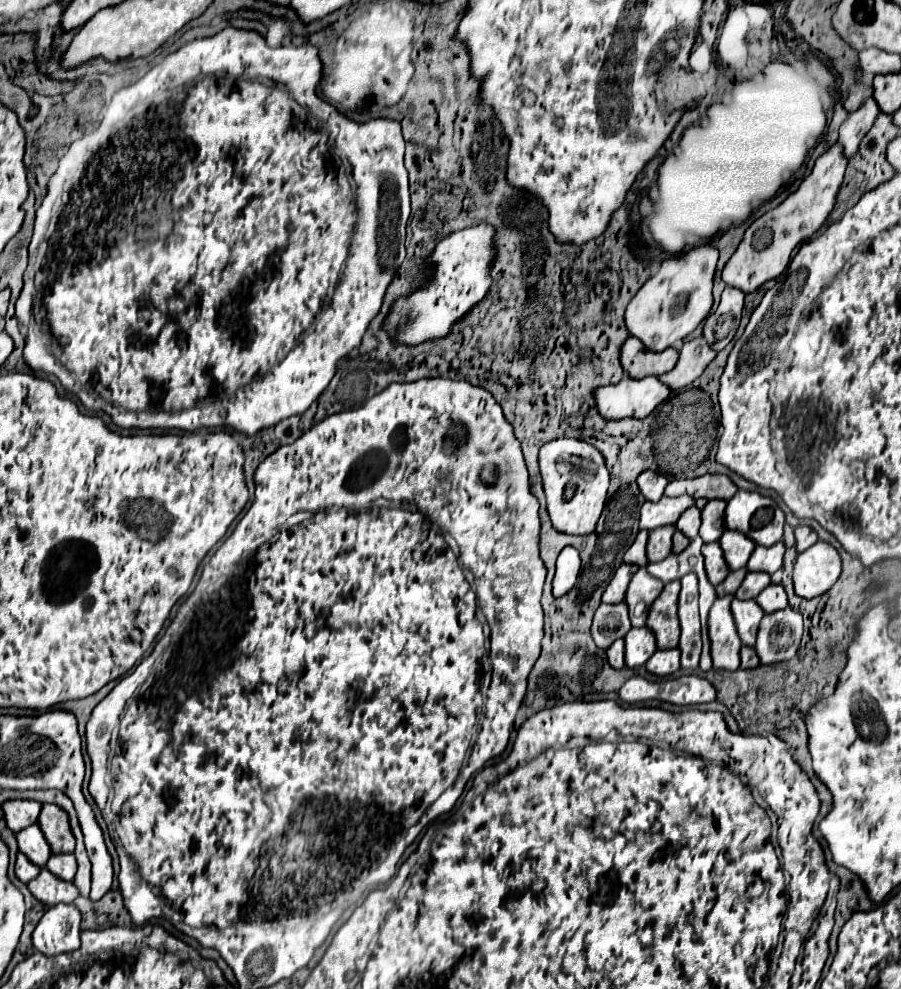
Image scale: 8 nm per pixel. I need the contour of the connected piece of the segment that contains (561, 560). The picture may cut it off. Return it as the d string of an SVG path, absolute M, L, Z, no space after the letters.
M566 546L556 562L556 574L552 580L552 594L556 598L564 596L578 580L578 572L580 572L580 554L576 548Z

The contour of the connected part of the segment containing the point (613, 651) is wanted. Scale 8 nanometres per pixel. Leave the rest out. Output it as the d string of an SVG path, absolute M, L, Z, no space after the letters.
M616 640L608 650L608 662L612 668L622 668L624 666L624 640Z

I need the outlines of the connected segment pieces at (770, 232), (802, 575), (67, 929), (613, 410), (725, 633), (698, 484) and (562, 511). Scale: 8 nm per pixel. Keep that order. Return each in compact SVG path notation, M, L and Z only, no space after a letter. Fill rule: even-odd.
M838 142L830 146L824 154L820 154L814 164L814 170L802 180L798 190L792 192L780 206L768 210L766 214L762 214L758 220L750 224L738 250L732 254L732 258L724 266L722 280L728 286L740 288L742 292L748 294L760 288L764 282L778 278L786 270L796 244L802 240L808 240L832 212L836 204L836 194L842 184L842 176L846 170L846 162L848 160L844 158L844 152L840 150Z
M816 542L802 554L798 554L794 564L794 592L800 598L816 598L830 590L838 580L842 570L840 556L836 548L826 542Z
M58 904L44 912L32 932L32 944L44 956L74 952L80 946L80 912L74 904Z
M656 376L644 380L624 378L618 384L596 390L598 410L608 420L646 418L658 404L670 396L670 388Z
M724 596L714 602L708 616L708 634L712 642L712 660L716 670L738 670L740 668L740 636L730 612L734 596Z
M706 474L698 476L694 480L672 480L668 482L664 494L666 496L682 496L688 494L694 500L706 498L706 500L730 500L738 488L732 484L732 480L724 474Z
M558 438L540 448L540 474L544 480L544 492L546 492L546 502L548 502L548 514L552 520L552 526L560 530L562 534L574 534L574 536L586 536L592 534L596 528L596 522L604 510L606 504L606 492L610 486L610 474L608 468L604 466L604 460L600 452L584 452L584 454L596 454L596 472L588 474L586 468L576 466L572 460L576 454L572 454L570 440ZM560 446L562 454L568 458L560 458Z

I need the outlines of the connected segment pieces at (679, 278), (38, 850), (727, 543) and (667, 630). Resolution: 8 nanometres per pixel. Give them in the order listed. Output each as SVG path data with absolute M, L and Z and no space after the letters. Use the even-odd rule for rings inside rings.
M712 244L692 248L686 254L672 256L664 260L654 276L638 290L626 308L626 328L630 336L636 336L648 350L662 352L676 342L684 340L710 312L712 308L712 278L718 262L718 250ZM686 300L684 306L676 310L676 302Z
M32 824L24 830L20 830L16 834L16 840L18 840L18 852L22 852L36 866L42 866L42 868L46 866L52 852L50 852L48 842L46 842L44 834L40 832L38 824Z
M724 530L722 538L718 542L724 550L724 558L726 558L726 564L730 570L744 568L752 550L756 548L756 544L752 544L752 540L744 538L744 534L740 534L736 530Z
M678 580L668 582L662 594L648 608L646 628L654 632L660 650L678 646L678 638L680 638L680 626L678 626L678 616L676 616L678 592L680 592L680 582Z

